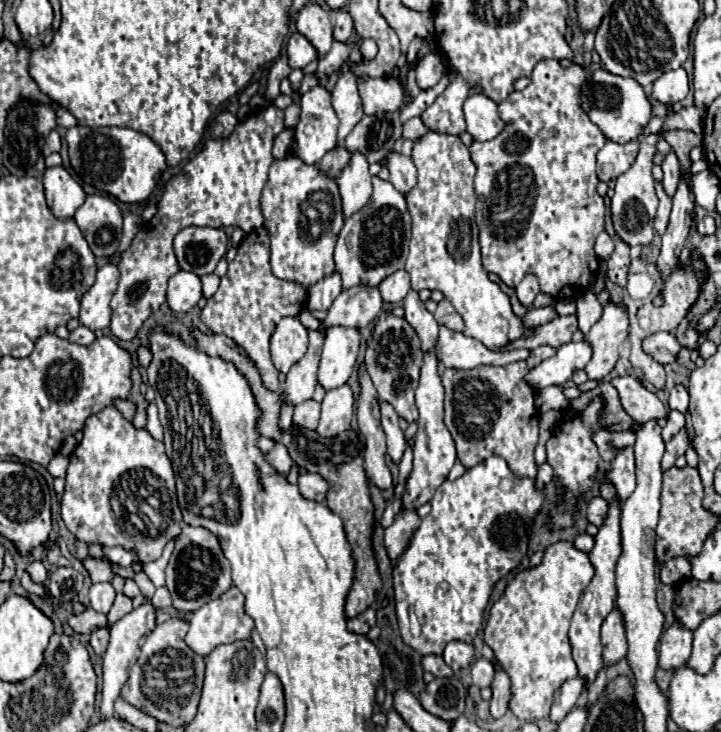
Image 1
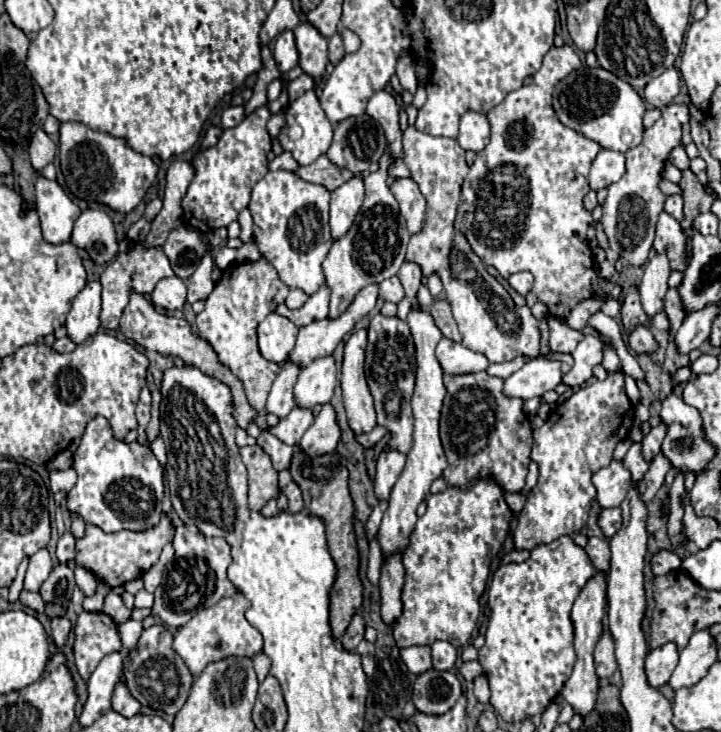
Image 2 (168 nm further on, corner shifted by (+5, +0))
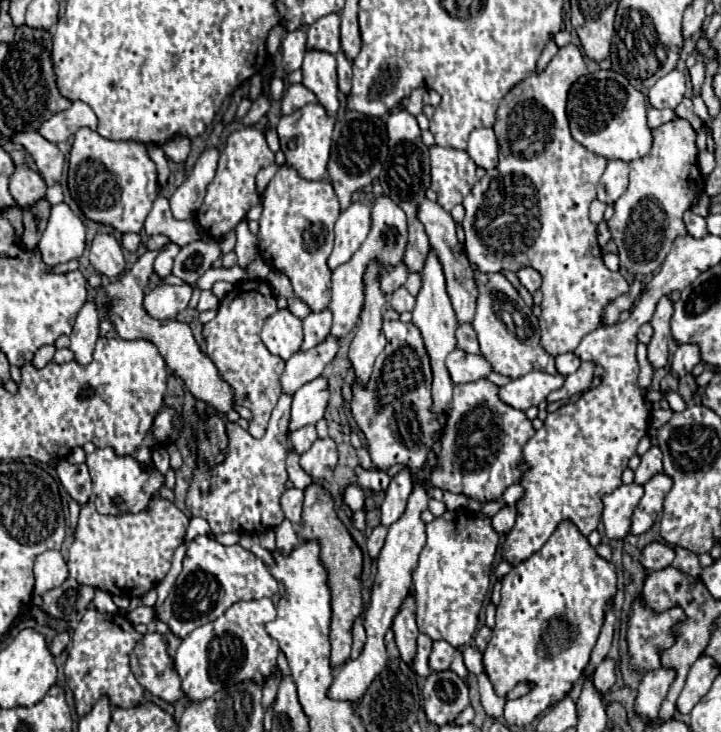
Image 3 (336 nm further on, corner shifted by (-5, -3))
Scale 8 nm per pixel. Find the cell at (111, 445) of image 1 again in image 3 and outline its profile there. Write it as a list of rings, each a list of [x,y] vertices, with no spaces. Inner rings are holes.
[[[101,447],[89,453],[87,467],[93,479],[93,493],[89,501],[101,515],[125,515],[147,511],[151,499],[155,499],[159,489],[165,487],[165,475],[153,463],[141,465],[133,455],[121,457],[111,447]]]

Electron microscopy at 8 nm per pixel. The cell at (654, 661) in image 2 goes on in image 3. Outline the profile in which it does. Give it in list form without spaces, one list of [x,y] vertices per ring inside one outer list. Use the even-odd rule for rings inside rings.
[[[659,667],[649,673],[639,683],[639,695],[635,701],[635,709],[641,715],[657,715],[663,699],[669,693],[671,683],[675,681],[675,669],[671,667]]]

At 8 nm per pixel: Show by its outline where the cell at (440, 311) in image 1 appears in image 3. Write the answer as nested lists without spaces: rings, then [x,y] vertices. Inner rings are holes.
[[[459,323],[457,325],[457,347],[467,353],[479,353],[477,335],[471,327],[471,323]]]

